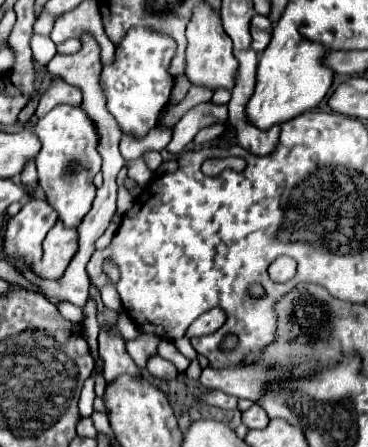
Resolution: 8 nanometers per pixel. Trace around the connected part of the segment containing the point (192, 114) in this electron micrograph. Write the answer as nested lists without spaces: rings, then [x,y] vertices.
[[[205,102],[199,104],[195,108],[191,108],[173,128],[173,140],[169,142],[167,150],[171,154],[181,154],[181,150],[185,150],[191,140],[195,138],[195,134],[211,124],[225,124],[227,122],[227,106],[225,104],[213,104],[213,102]]]

